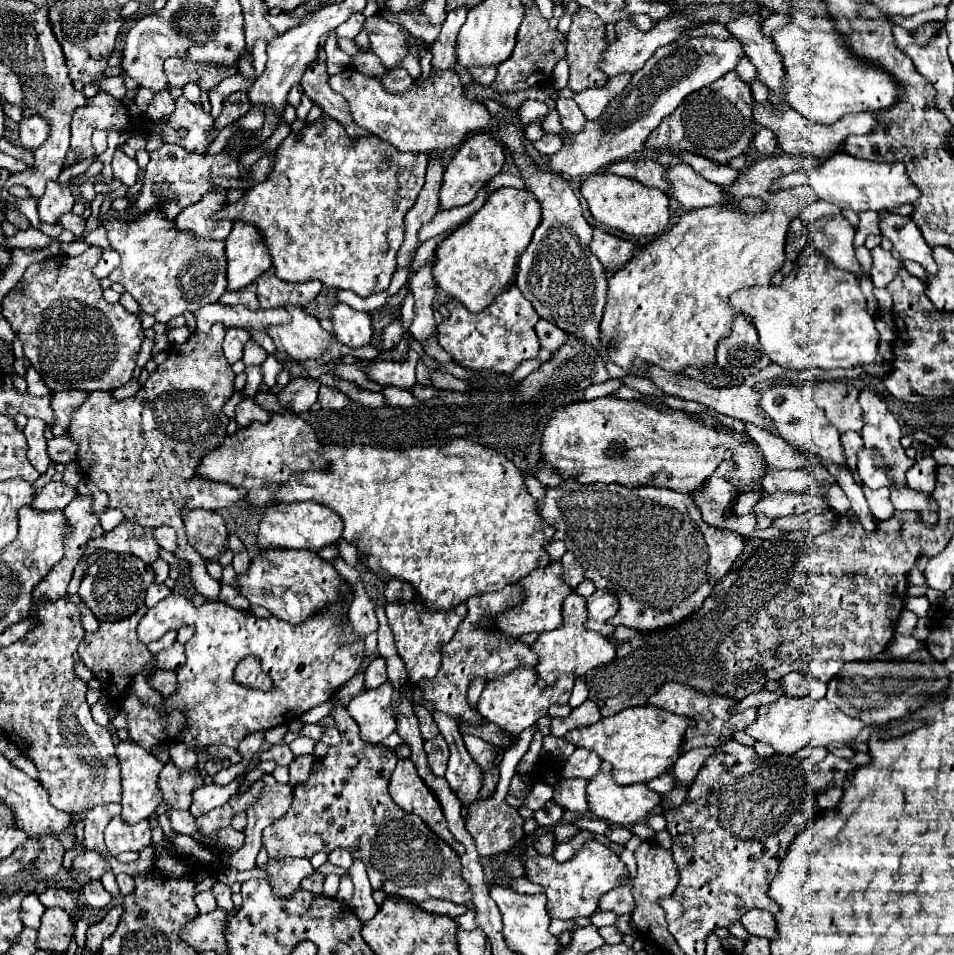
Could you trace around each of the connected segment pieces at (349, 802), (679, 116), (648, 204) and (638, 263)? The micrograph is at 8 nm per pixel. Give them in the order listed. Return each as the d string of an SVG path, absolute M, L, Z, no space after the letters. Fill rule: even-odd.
M337 698L333 700L335 710L331 712L331 716L335 718L337 728L341 732L341 744L331 746L327 756L315 760L309 778L293 788L293 804L287 810L287 814L263 830L263 848L267 850L269 858L309 858L315 852L329 854L335 848L345 848L353 858L361 858L365 862L373 890L385 890L391 896L401 896L413 902L441 898L453 904L469 904L473 890L465 884L461 876L461 862L457 852L439 836L435 836L435 832L431 832L427 824L419 820L419 816L403 812L391 800L387 784L397 764L395 750L363 742L359 736L359 728L355 728L355 720L351 720L351 716Z
M731 70L713 84L687 96L683 104L659 124L659 130L655 128L655 132L651 132L645 148L667 150L667 152L681 150L699 154L719 164L727 164L731 158L749 150L753 136L755 136L755 122L753 122L751 88L735 74L735 70Z
M597 172L585 178L581 184L581 194L587 200L593 218L607 228L617 228L631 236L659 236L669 224L669 196L657 188L643 188L637 180Z
M779 152L779 154L775 154L775 156L767 156L767 158L757 158L755 162L749 164L749 168L747 168L745 172L739 174L739 178L737 178L729 188L725 188L727 194L731 194L733 198L737 198L737 196L739 196L739 198L741 198L741 196L759 196L759 198L767 204L767 212L761 212L759 218L757 218L757 216L745 216L745 214L743 214L739 208L735 208L735 206L725 206L725 208L713 206L713 208L699 208L699 210L685 212L685 214L679 218L679 222L677 222L667 234L659 236L653 244L647 244L645 248L641 248L639 252L635 252L635 256L631 258L631 262L629 262L623 270L615 272L615 276L611 276L611 280L609 280L609 290L607 290L607 304L605 304L605 312L603 312L601 326L599 326L599 330L601 330L599 336L601 336L601 344L603 344L605 350L607 350L607 358L611 358L613 364L617 364L619 368L623 368L625 372L633 372L633 370L635 370L635 368L633 368L633 362L635 362L635 358L639 356L639 360L647 362L649 366L659 366L659 368L663 368L663 370L667 370L667 372L671 372L671 374L681 374L681 376L685 376L683 370L685 370L687 366L703 370L703 368L709 368L711 364L715 364L715 348L717 348L719 340L721 340L721 338L727 338L727 336L731 334L733 312L731 312L731 308L729 308L729 296L731 296L733 292L741 290L741 288L749 288L749 286L767 286L767 284L771 284L771 274L777 272L777 270L781 268L783 260L785 260L785 250L783 250L783 246L785 246L785 234L787 234L789 222L791 222L795 216L799 216L807 206L811 206L811 204L815 204L815 202L818 201L814 191L808 185L794 187L791 188L791 190L771 192L771 180L773 180L773 178L779 178L779 176L789 174L791 170L797 170L797 168L791 168L793 162L799 162L799 168L813 168L813 166L817 166L821 160L819 160L819 158L813 158L813 156L807 156L807 158L787 156L785 152Z

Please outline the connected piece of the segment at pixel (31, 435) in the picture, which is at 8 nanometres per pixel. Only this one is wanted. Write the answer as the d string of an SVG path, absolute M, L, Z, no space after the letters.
M27 418L27 426L25 426L25 438L27 438L27 444L29 444L29 460L31 464L41 472L45 474L47 466L49 466L49 456L47 456L47 440L43 436L45 432L45 422L39 420L39 418Z

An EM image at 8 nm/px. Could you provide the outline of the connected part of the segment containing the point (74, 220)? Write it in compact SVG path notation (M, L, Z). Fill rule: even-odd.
M69 212L69 214L63 216L63 220L59 220L59 224L61 224L65 230L71 230L71 232L77 236L77 234L83 234L87 222L85 222L83 216L77 216L77 214Z

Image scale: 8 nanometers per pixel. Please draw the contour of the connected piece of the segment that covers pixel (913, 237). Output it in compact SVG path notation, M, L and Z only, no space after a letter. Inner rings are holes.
M889 214L881 220L881 232L885 238L893 242L893 248L899 252L901 260L919 262L929 274L937 272L937 264L933 260L933 252L925 238L921 236L919 228L913 224L909 216Z

